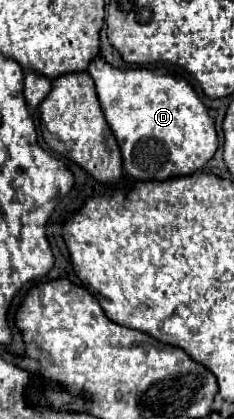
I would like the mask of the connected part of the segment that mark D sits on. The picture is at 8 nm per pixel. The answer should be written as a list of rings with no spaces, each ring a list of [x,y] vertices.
[[[93,59],[87,73],[93,77],[101,109],[105,119],[119,143],[123,169],[129,177],[139,181],[165,181],[169,177],[191,175],[193,171],[201,169],[217,151],[217,133],[213,119],[209,117],[205,105],[197,97],[195,89],[189,85],[187,79],[161,73],[155,69],[115,69],[103,59]]]

